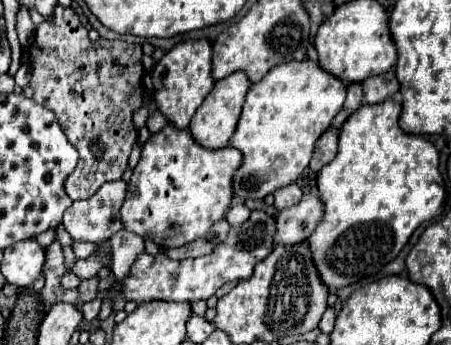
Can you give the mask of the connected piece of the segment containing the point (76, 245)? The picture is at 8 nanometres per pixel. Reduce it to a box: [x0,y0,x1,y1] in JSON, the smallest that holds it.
[73,242,97,260]

